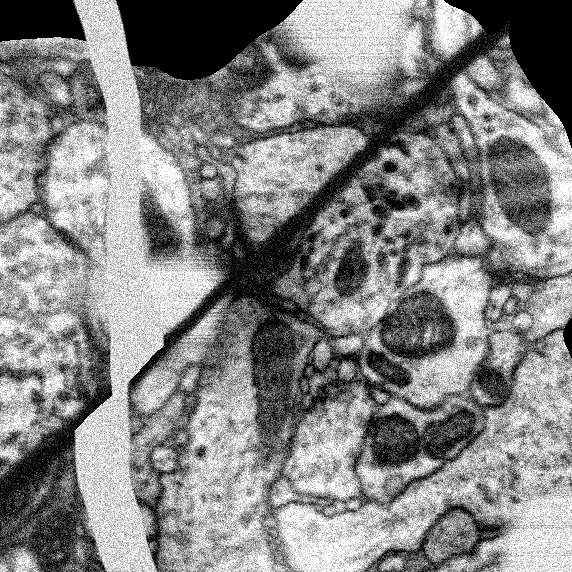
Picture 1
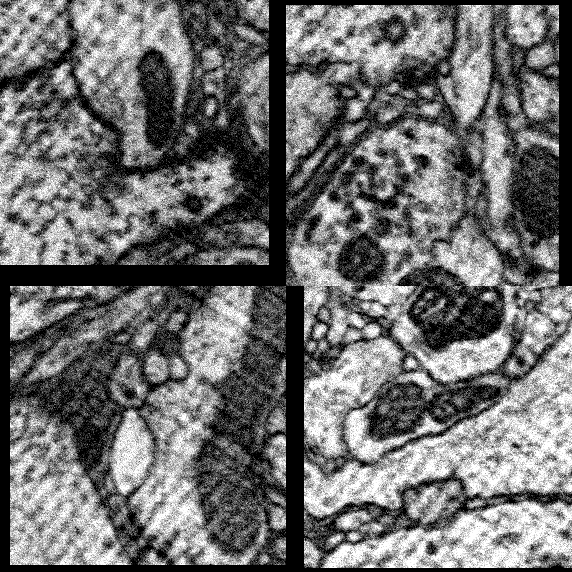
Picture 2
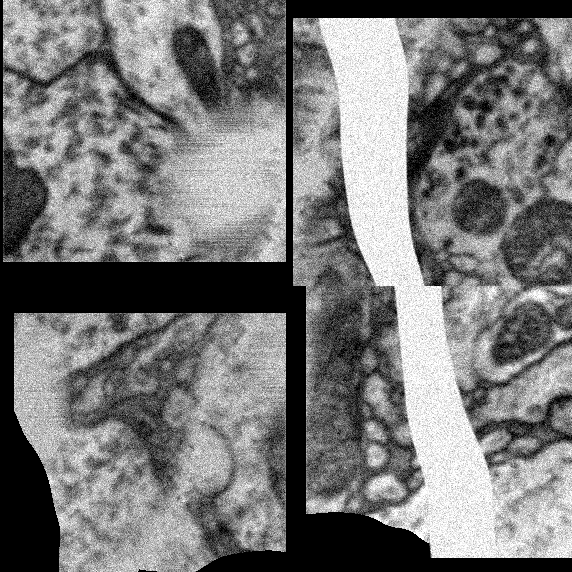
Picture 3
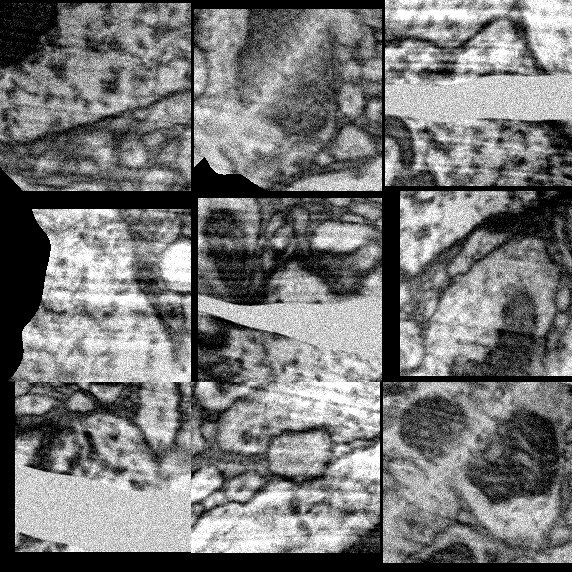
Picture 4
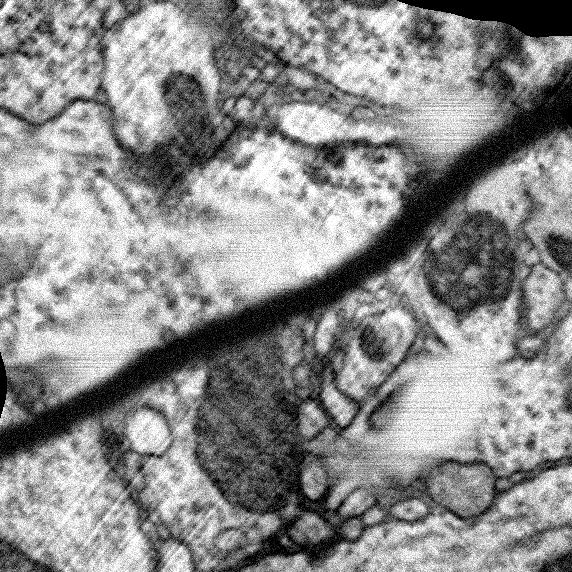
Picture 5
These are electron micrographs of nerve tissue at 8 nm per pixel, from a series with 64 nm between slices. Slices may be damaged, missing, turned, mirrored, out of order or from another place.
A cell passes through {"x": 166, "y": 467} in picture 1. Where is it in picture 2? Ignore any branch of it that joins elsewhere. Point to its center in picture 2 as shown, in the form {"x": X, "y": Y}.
{"x": 156, "y": 368}

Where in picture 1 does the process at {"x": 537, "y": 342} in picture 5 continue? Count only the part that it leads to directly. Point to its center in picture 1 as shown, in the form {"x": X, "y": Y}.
{"x": 396, "y": 450}

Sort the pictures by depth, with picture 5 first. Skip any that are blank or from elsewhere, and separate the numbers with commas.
5, 4, 3, 2, 1

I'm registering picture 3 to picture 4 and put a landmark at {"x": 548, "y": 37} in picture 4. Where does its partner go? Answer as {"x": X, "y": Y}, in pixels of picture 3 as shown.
{"x": 139, "y": 68}

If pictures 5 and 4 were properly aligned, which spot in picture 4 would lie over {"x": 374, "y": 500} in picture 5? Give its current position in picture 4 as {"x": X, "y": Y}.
{"x": 212, "y": 481}

